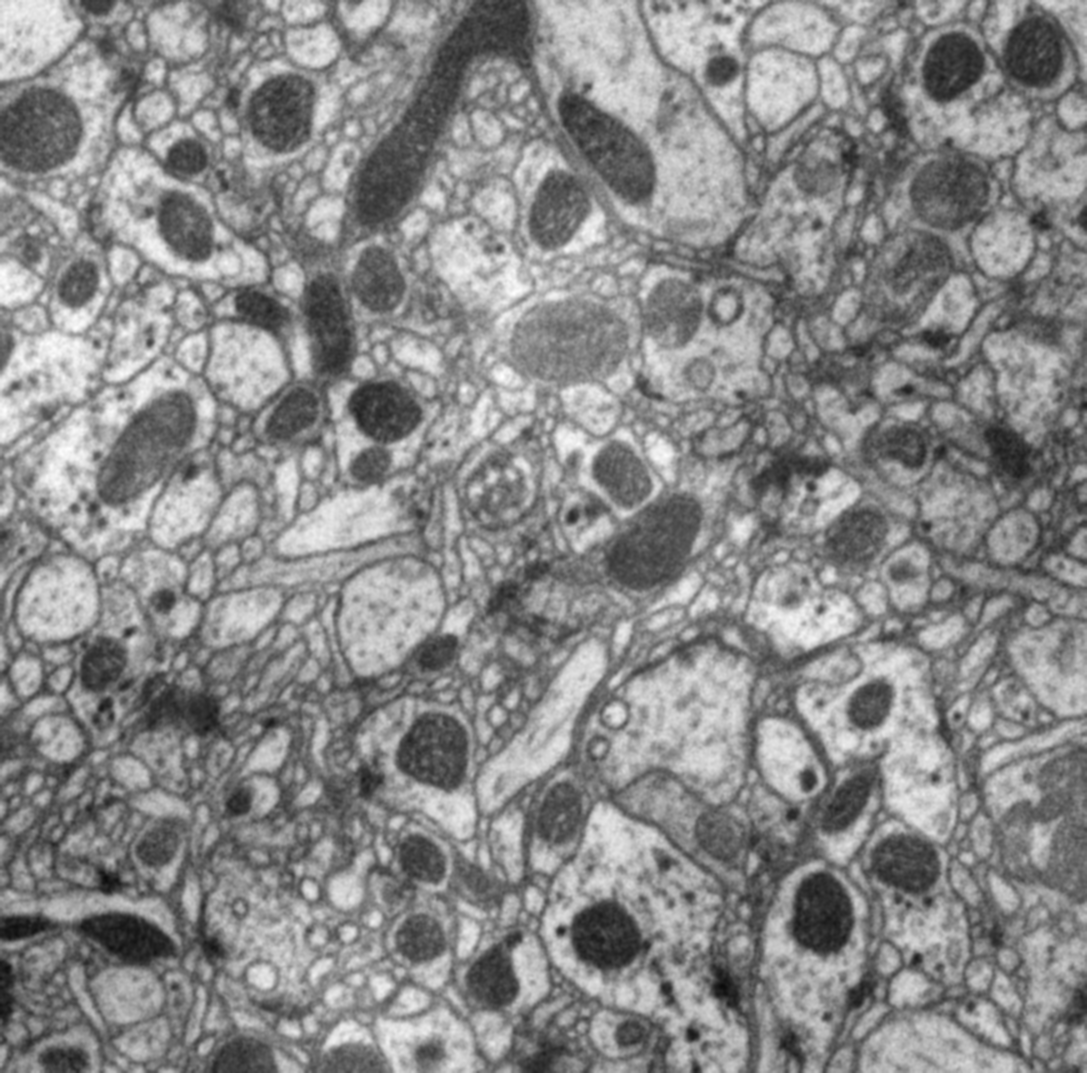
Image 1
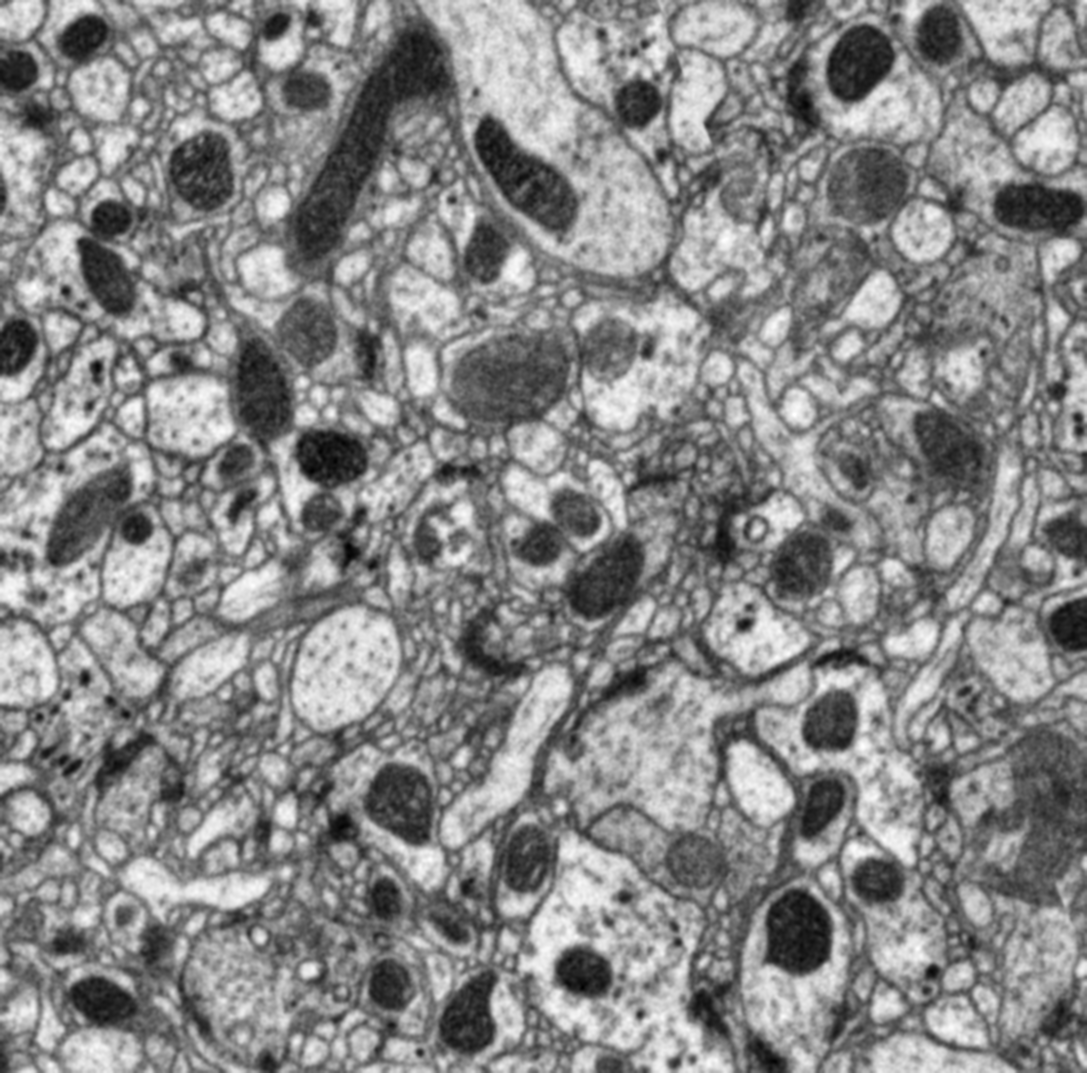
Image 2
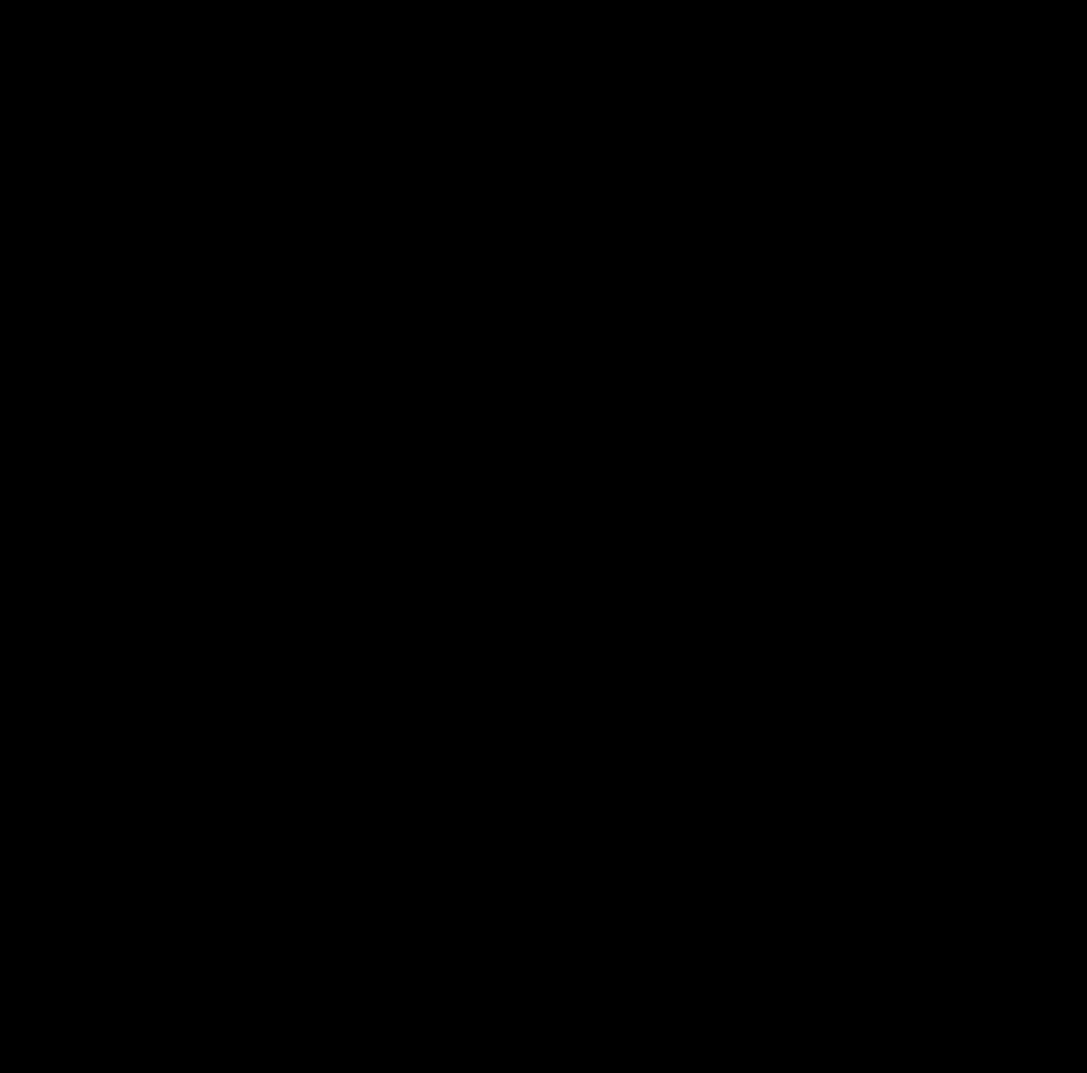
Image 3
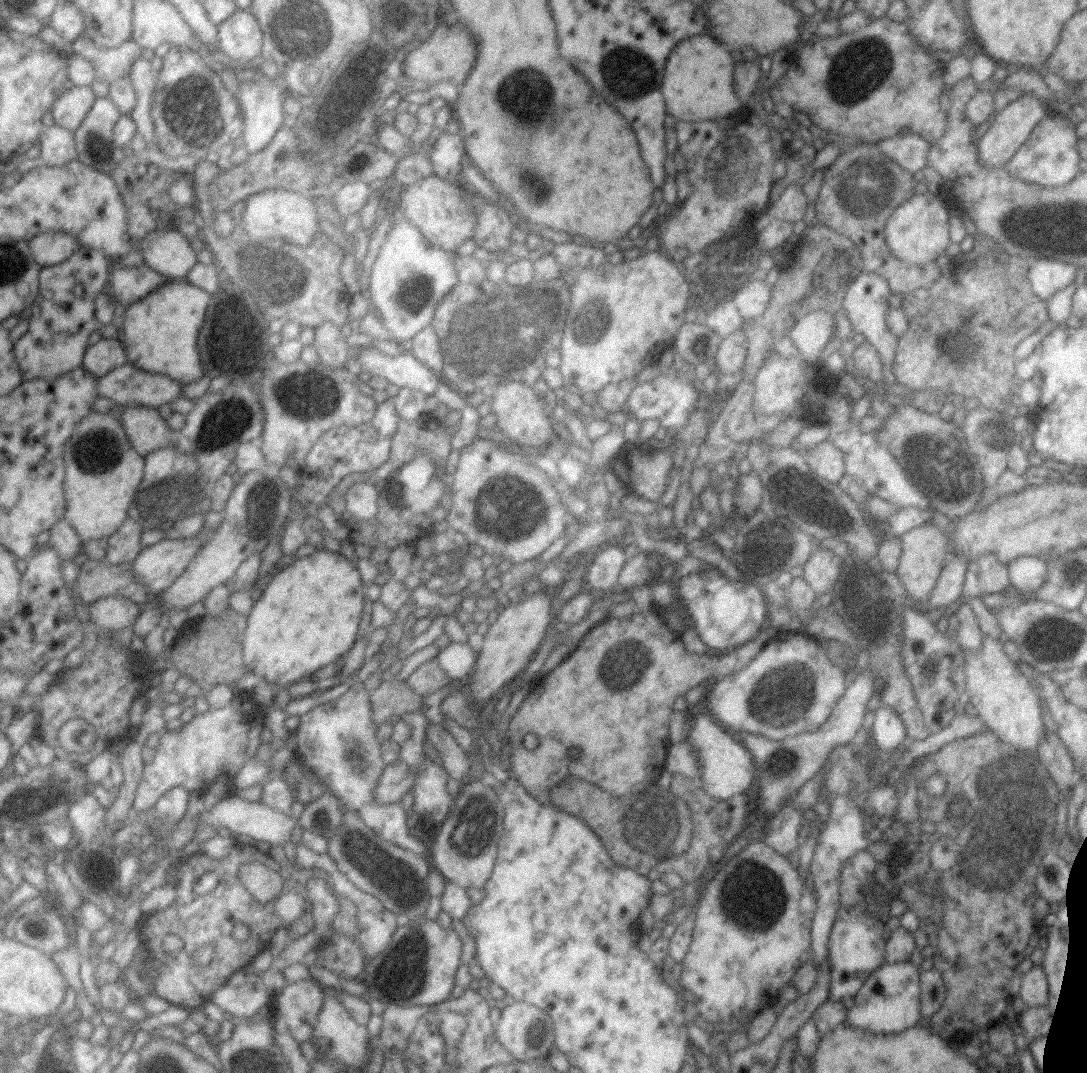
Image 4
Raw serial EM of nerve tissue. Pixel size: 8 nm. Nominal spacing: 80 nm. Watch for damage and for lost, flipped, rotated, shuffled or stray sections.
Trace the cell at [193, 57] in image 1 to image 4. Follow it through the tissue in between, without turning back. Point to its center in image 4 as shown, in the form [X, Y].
[108, 3]

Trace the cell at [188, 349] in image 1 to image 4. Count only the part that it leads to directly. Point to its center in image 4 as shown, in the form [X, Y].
[107, 355]

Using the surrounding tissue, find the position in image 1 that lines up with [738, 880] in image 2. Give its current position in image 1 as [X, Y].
[768, 856]

